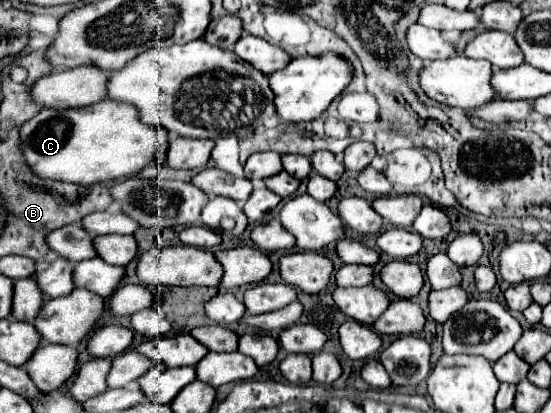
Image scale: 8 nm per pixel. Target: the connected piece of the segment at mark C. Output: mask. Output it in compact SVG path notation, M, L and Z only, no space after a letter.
M110 98L86 108L68 108L68 110L42 108L32 120L28 120L22 126L20 138L24 158L32 166L34 174L38 174L40 178L72 182L80 186L92 186L98 182L136 176L152 160L156 160L162 166L164 152L168 150L168 134L164 130L142 124L134 106L128 106L128 102L110 102Z

